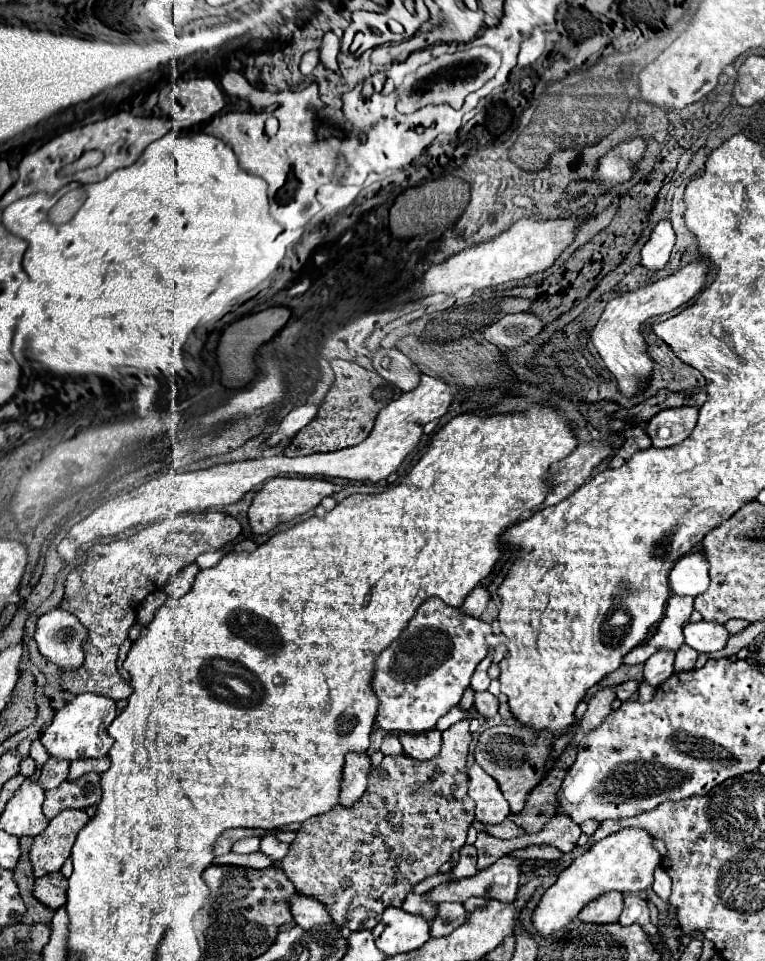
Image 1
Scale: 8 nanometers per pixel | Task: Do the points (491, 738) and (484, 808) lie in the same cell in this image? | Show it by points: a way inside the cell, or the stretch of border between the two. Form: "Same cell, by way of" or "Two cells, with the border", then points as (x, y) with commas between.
Two cells, with the border (476, 763), (497, 781), (505, 800), (509, 803), (510, 813)

